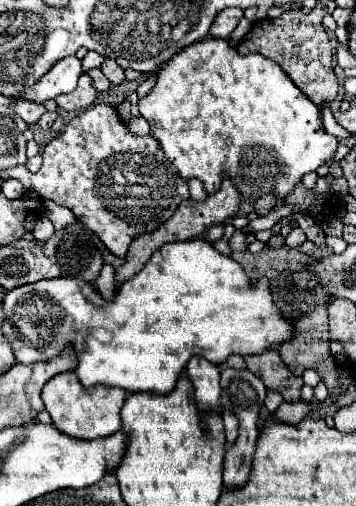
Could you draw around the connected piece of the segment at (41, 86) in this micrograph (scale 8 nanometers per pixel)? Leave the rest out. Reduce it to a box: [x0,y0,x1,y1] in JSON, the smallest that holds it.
[19,56,83,102]

